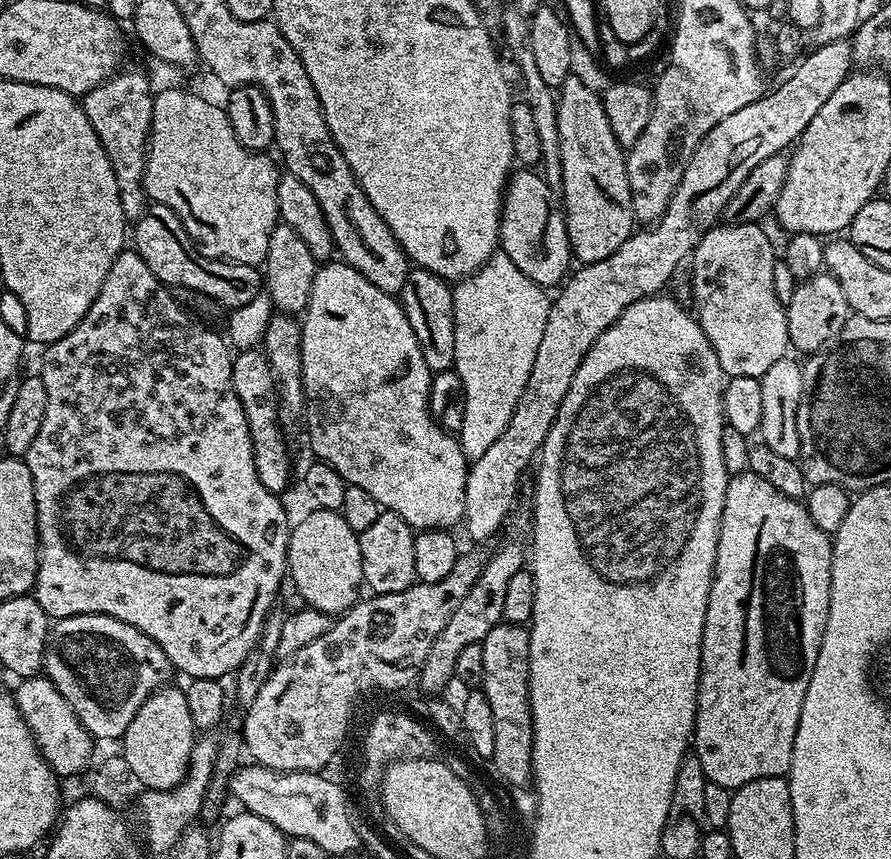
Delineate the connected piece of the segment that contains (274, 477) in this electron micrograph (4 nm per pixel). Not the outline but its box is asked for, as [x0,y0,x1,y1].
[232,350,292,494]

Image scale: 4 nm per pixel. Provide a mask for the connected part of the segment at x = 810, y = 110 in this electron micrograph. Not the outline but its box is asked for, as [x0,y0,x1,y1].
[462,39,854,540]

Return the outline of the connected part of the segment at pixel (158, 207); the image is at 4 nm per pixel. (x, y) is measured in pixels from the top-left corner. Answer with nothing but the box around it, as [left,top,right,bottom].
[134,203,262,310]

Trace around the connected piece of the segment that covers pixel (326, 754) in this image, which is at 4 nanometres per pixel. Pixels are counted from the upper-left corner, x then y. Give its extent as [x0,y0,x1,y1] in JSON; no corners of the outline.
[243,551,485,772]

